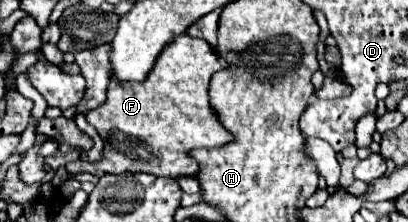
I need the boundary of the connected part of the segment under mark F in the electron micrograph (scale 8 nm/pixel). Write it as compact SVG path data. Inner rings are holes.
M181 34L161 50L161 56L157 56L153 70L143 82L121 82L113 76L105 104L87 112L87 122L105 142L103 156L97 162L79 158L65 166L67 172L71 176L81 172L95 176L103 176L105 172L147 172L171 178L197 174L197 162L187 156L187 150L223 146L233 140L211 110L207 94L211 74L221 68L219 58L205 40Z

